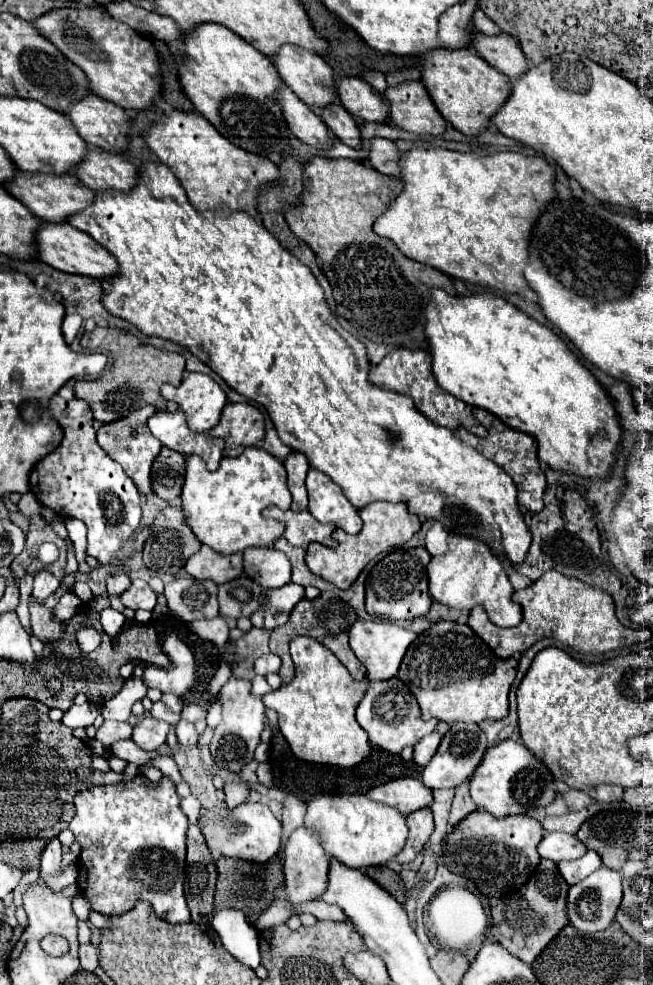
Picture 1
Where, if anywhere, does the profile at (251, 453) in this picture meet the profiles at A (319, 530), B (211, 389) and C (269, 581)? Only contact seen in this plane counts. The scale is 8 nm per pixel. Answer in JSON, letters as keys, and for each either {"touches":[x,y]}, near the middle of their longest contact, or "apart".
{"A":{"touches":[284,526]},"B":"apart","C":{"touches":[257,546]}}

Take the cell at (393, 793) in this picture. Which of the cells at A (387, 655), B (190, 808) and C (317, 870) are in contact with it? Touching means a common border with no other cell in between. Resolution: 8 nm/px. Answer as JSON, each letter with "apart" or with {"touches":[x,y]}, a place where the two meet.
{"A":"apart","B":"apart","C":"apart"}

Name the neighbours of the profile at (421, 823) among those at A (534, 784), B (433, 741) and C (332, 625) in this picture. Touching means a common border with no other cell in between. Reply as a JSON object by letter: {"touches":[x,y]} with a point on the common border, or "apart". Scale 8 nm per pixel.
{"A":"apart","B":"apart","C":"apart"}

